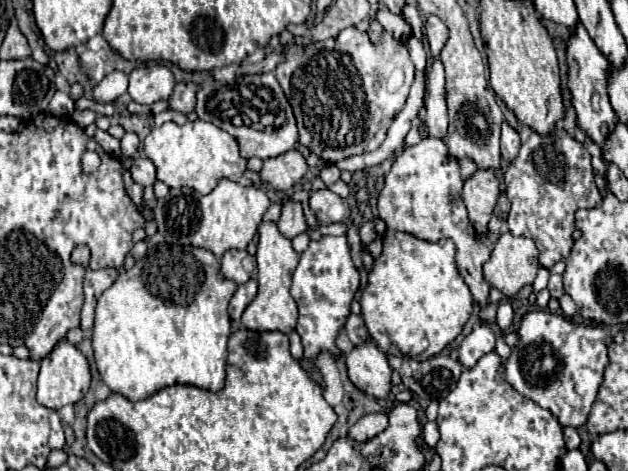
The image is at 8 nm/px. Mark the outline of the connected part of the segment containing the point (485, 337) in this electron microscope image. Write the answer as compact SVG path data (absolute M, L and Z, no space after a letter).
M480 324L458 346L458 362L464 368L472 368L472 366L476 366L480 356L494 350L494 344L496 344L494 332L488 326Z

